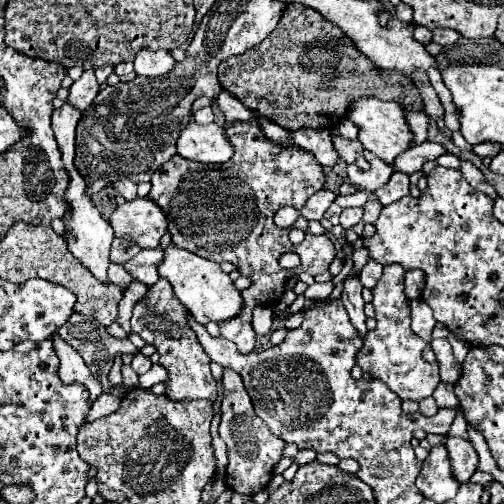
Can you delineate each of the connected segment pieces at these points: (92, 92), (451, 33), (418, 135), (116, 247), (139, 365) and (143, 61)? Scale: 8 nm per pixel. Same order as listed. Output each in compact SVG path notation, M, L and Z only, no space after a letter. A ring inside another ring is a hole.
M84 70L84 74L70 86L70 94L68 94L68 104L72 104L74 108L78 108L80 112L84 112L96 98L100 86L94 78L94 70Z
M438 28L438 30L434 30L432 34L434 34L434 38L432 38L432 40L434 40L436 44L440 44L440 46L454 44L456 40L460 40L460 38L462 38L462 36L460 36L460 32L456 32L456 30L440 30L440 28Z
M406 112L406 122L414 134L412 146L418 146L422 142L428 140L428 124L430 124L430 116L426 112Z
M114 238L112 242L112 250L110 250L110 260L112 262L120 262L124 264L126 260L134 258L140 252L140 248L136 244L132 244L130 240L122 240L122 238Z
M136 354L134 356L134 360L132 360L132 364L130 364L132 368L134 368L134 372L138 374L138 376L142 376L144 372L148 372L150 370L150 366L152 366L152 362L150 362L150 358L148 356L144 356L144 354Z
M144 50L140 54L136 54L134 58L134 70L138 76L148 76L148 78L156 78L156 76L164 76L166 72L170 72L174 68L176 60L172 58L172 54L168 50Z

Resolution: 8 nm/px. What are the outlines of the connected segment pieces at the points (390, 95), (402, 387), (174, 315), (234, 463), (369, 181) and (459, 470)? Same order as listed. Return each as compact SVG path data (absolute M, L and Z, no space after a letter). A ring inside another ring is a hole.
M294 4L286 8L278 28L262 44L222 60L218 80L246 108L286 130L336 128L348 104L362 96L398 102L406 110L424 110L414 82L396 72L380 72L366 56L356 52L340 28L328 24L316 10Z
M386 264L384 274L378 284L372 288L372 304L376 310L376 328L364 336L364 346L358 352L358 366L362 372L382 380L392 392L402 400L424 400L432 396L434 388L440 382L438 364L428 364L422 358L424 348L428 346L420 336L410 328L410 308L406 306L404 294L404 274L406 270L400 264Z
M158 280L148 290L148 302L136 304L132 314L132 330L146 340L146 344L154 344L160 354L160 364L170 370L170 378L166 380L166 396L172 400L184 400L184 398L206 398L210 402L216 402L218 390L216 380L210 374L210 358L202 350L200 342L196 340L196 334L192 328L184 322L186 308L176 300L176 294L172 292L172 286L166 280Z
M224 368L222 376L222 386L224 386L224 400L222 400L222 422L220 422L220 438L228 446L228 468L226 468L226 484L230 490L238 494L256 494L266 488L270 482L274 464L282 458L284 442L274 436L268 426L256 416L250 396L246 394L246 388L240 380L240 376Z
M366 154L364 158L370 162L370 170L360 172L360 168L356 164L348 164L348 182L360 190L374 192L376 188L384 186L390 180L394 170L390 164L386 164L384 160L372 156L372 154Z
M448 438L446 448L450 454L452 474L456 476L456 480L460 480L460 484L468 482L468 478L474 474L478 464L478 454L472 442L466 438Z

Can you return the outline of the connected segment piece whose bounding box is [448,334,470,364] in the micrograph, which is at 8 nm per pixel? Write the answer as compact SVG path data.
M448 336L448 340L450 340L450 344L452 344L452 352L454 352L454 358L456 358L456 362L458 364L462 364L464 362L464 356L468 354L468 350L470 350L470 344L466 344L464 340L460 340L458 336Z

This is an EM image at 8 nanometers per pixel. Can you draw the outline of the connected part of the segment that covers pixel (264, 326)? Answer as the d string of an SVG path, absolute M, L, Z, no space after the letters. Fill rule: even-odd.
M268 306L256 308L254 318L252 318L252 328L256 336L264 336L272 330L272 310Z

